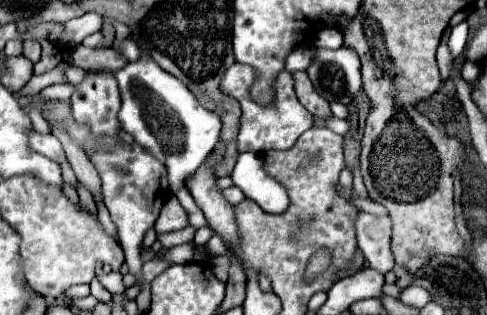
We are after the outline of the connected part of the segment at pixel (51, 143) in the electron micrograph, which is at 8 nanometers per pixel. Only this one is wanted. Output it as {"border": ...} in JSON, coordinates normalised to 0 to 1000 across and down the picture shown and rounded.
{"border":[[[72,413],[60,419],[60,470],[72,483],[92,489],[97,502],[113,508],[113,514],[133,514],[133,489],[129,470],[121,463],[121,444],[109,425],[80,425]]]}

